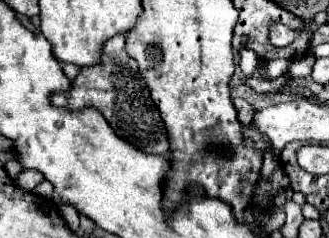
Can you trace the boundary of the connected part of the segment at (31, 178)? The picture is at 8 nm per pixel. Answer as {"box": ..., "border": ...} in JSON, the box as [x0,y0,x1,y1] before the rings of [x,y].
{"box":[16,170,44,190],"border":[[[24,170],[24,172],[16,178],[16,184],[18,184],[18,188],[22,188],[22,190],[34,190],[42,180],[44,180],[44,176],[42,176],[38,170]]]}

